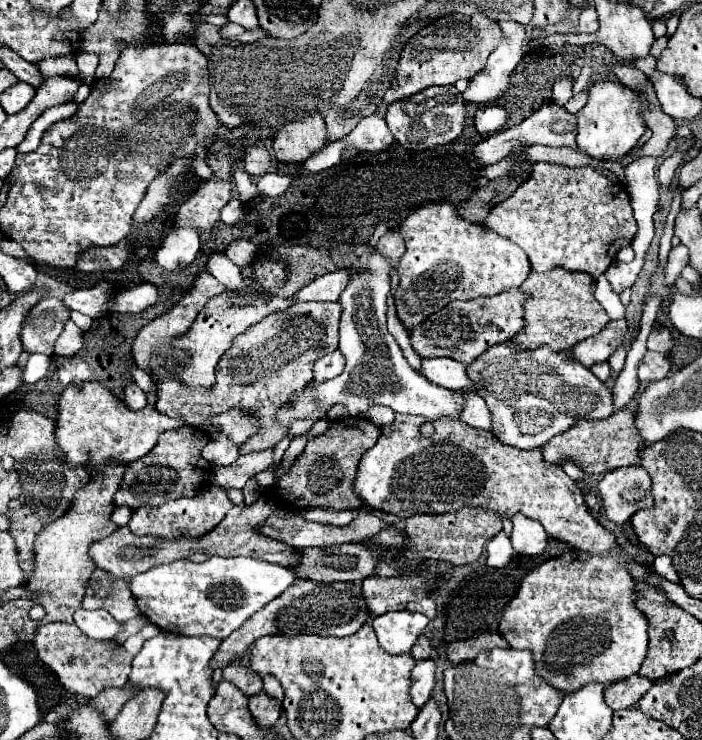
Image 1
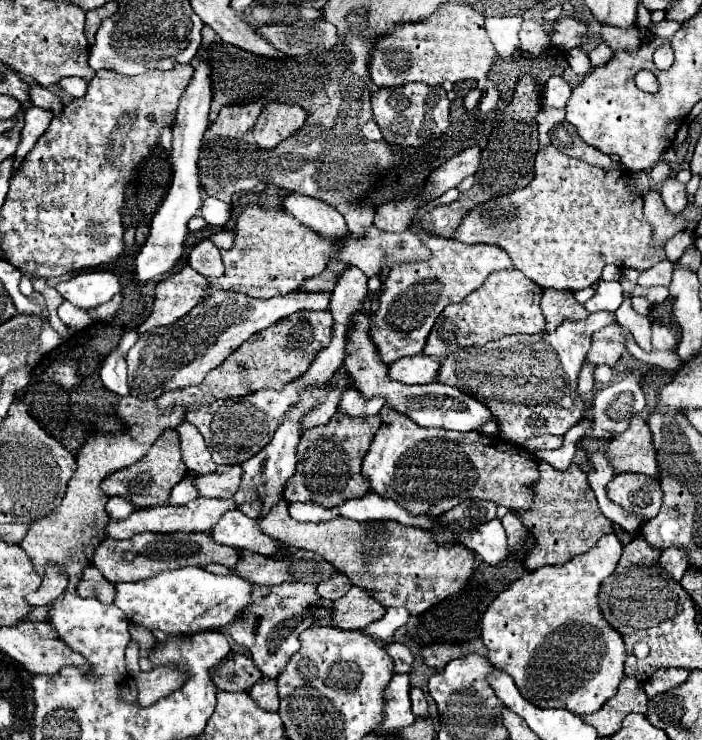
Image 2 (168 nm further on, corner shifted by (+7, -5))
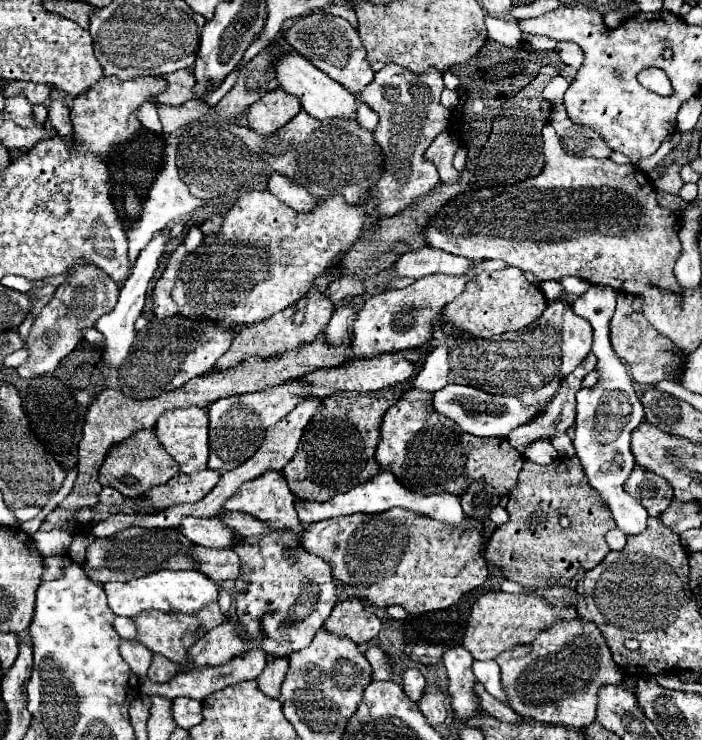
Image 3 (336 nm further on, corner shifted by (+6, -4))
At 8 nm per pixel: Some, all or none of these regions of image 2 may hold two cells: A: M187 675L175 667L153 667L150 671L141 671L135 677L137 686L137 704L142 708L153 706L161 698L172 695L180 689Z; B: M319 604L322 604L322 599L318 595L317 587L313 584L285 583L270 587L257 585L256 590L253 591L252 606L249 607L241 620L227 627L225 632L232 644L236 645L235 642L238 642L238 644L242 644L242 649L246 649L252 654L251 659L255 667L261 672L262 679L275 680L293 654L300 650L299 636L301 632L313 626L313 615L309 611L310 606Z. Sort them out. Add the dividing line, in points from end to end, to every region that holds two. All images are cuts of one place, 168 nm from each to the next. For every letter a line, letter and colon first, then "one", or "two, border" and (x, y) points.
A: one
B: one

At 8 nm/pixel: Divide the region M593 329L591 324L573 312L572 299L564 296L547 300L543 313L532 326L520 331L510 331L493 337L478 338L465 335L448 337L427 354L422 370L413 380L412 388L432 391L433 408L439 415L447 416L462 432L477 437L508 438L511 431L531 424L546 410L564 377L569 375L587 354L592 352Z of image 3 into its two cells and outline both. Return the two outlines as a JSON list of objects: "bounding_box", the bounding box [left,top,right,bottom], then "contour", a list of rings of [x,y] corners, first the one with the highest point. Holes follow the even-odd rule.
[{"bounding_box":[412,296,593,404],"contour":[[[564,296],[556,300],[547,300],[543,313],[536,319],[532,326],[520,331],[510,331],[493,337],[478,338],[465,335],[448,337],[437,344],[427,354],[422,364],[422,370],[413,380],[412,388],[422,391],[440,391],[450,384],[467,385],[494,394],[518,395],[526,404],[549,404],[559,389],[564,377],[569,375],[587,354],[592,352],[593,329],[591,324],[573,312],[572,299]]]},{"bounding_box":[433,384,546,438],"contour":[[[450,384],[440,391],[433,392],[433,408],[439,415],[447,416],[459,426],[462,432],[477,437],[508,438],[511,431],[521,426],[531,424],[546,410],[546,405],[526,404],[518,395],[503,395],[487,392],[467,385]]]}]

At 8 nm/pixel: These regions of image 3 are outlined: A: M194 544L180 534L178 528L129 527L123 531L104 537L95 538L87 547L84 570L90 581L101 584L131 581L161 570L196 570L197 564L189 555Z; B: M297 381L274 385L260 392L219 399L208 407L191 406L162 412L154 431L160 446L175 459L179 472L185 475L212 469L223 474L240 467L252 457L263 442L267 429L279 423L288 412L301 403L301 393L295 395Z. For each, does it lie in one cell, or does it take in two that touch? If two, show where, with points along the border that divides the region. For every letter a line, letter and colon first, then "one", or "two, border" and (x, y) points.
A: one
B: two, border (208, 407), (207, 438), (207, 468)

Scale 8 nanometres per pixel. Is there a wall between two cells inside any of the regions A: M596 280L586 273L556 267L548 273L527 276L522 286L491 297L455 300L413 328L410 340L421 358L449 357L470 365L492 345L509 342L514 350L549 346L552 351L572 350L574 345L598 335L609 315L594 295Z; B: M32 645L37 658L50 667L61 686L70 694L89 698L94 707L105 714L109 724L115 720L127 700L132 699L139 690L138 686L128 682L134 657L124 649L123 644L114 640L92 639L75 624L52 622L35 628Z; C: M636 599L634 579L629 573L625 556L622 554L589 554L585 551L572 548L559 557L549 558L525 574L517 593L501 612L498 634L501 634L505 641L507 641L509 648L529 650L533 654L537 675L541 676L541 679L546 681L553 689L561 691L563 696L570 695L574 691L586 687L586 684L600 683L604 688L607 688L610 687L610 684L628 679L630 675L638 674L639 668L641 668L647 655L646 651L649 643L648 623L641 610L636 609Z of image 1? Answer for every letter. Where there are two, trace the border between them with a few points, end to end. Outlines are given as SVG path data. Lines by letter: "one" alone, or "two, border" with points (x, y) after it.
A: two, border (522, 286), (529, 296), (523, 304), (524, 322), (521, 329), (508, 341)
B: two, border (128, 682), (119, 687), (107, 687), (91, 700)
C: one

